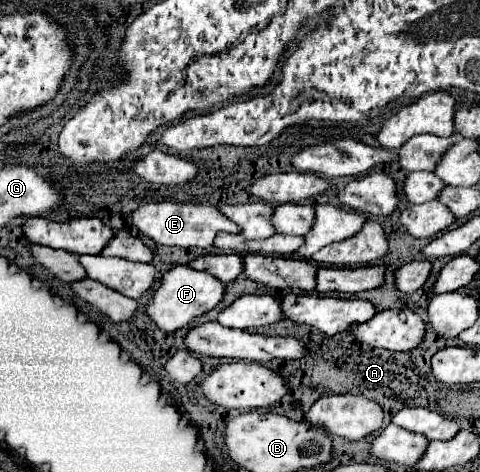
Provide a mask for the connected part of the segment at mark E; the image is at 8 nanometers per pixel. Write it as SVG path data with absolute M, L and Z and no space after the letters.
M150 202L140 206L132 214L134 226L156 244L180 246L180 248L212 248L218 232L240 234L240 226L228 220L218 208L202 204L174 204L174 202Z

